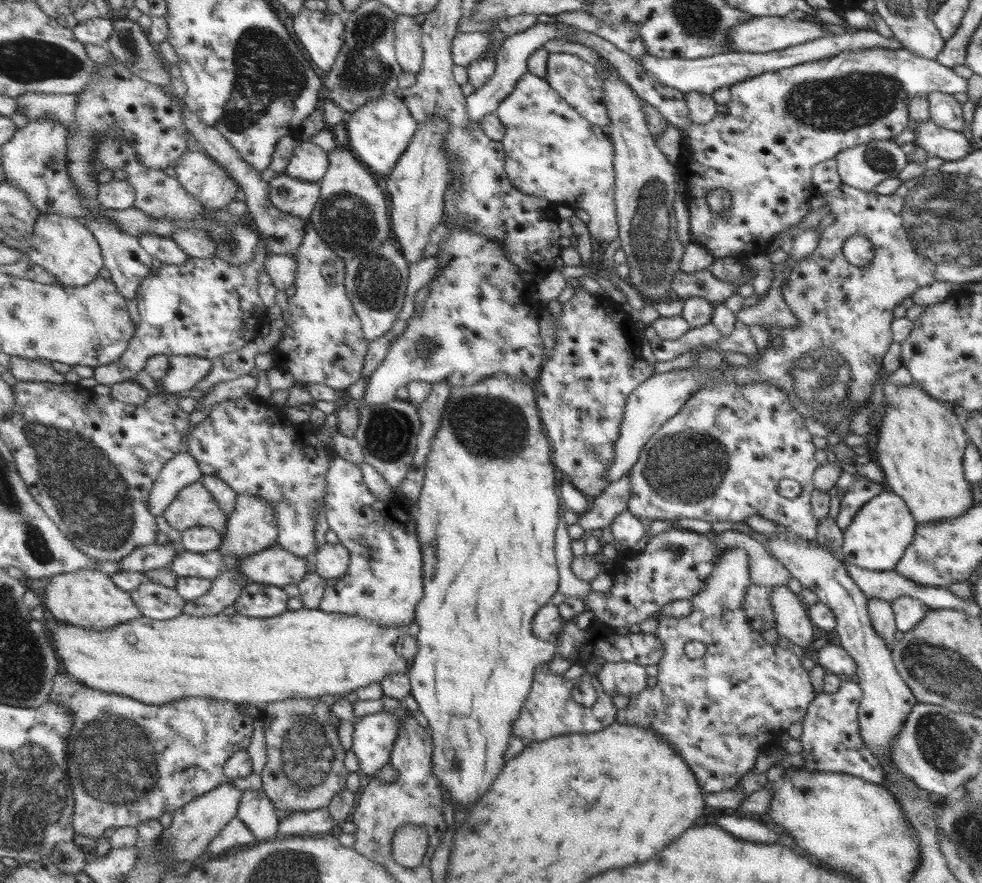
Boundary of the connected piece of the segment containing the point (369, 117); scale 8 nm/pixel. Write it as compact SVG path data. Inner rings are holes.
M390 92L381 98L370 100L346 119L347 146L358 155L371 172L388 178L412 144L418 125L419 122L411 114L410 108L396 94Z

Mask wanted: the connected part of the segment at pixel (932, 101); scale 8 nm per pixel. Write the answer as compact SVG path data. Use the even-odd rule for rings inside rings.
M932 92L926 96L929 119L939 128L961 132L965 122L961 118L960 104L949 94Z

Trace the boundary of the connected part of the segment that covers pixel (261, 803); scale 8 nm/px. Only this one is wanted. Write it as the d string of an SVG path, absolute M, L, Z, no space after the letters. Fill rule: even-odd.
M247 789L241 792L242 802L238 817L255 833L257 841L274 840L281 821L275 812L274 802L263 789Z

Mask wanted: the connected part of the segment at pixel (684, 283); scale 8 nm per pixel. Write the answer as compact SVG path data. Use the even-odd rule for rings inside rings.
M707 269L697 272L679 271L675 276L674 295L683 299L704 298L712 304L722 303L728 296L735 294L737 285L717 280Z

